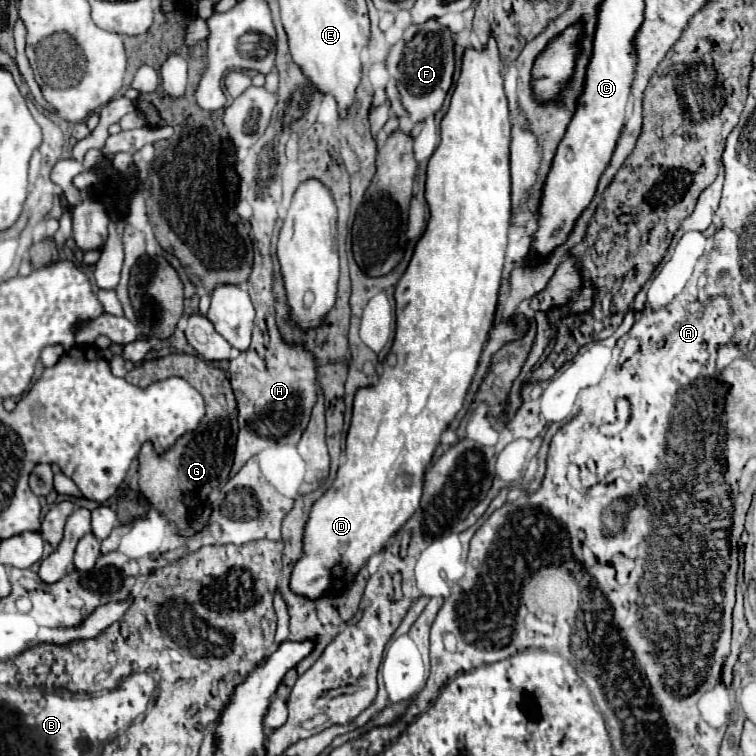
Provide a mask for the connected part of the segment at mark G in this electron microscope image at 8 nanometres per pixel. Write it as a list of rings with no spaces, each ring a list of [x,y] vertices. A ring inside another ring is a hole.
[[[171,353],[161,359],[143,361],[143,363],[135,365],[135,369],[129,371],[125,379],[135,387],[149,387],[151,383],[167,379],[167,377],[183,377],[185,381],[189,381],[201,393],[201,397],[205,401],[205,415],[195,431],[189,431],[183,437],[179,437],[175,441],[175,445],[171,449],[167,449],[165,453],[157,453],[157,449],[151,441],[147,441],[141,447],[141,453],[139,453],[139,491],[149,499],[149,503],[153,507],[157,507],[161,513],[165,513],[169,517],[169,521],[175,525],[179,535],[193,535],[193,533],[201,531],[203,525],[207,523],[207,517],[209,517],[207,495],[211,493],[213,487],[219,485],[221,479],[229,477],[229,471],[233,465],[233,447],[235,447],[235,439],[237,439],[237,431],[239,431],[239,427],[237,427],[237,401],[235,401],[235,395],[233,395],[233,389],[231,389],[231,383],[229,383],[229,377],[225,375],[225,371],[203,361],[201,357],[187,355],[187,353]]]

